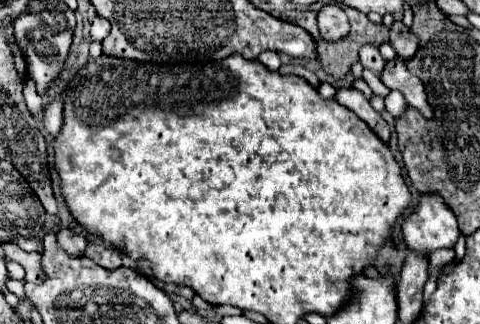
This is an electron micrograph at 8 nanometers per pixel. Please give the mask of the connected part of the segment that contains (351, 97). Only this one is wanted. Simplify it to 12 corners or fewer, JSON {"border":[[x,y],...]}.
{"border":[[338,87],[340,105],[354,111],[372,131],[388,141],[390,129],[362,91]]}

